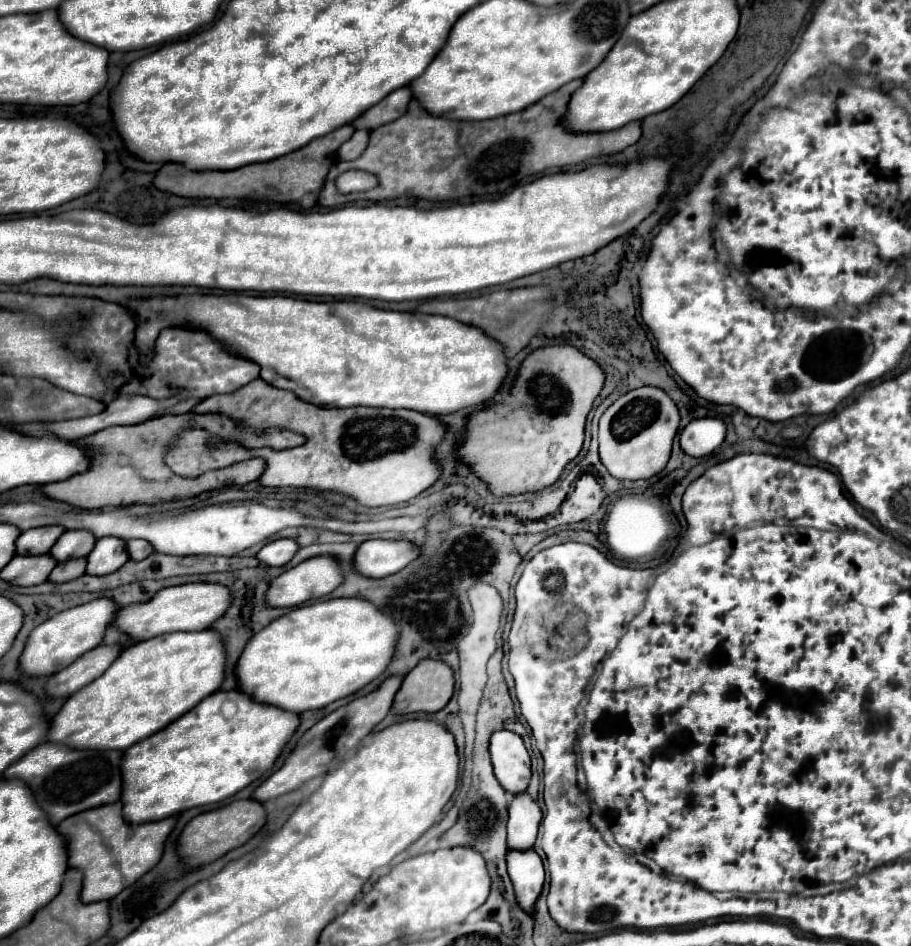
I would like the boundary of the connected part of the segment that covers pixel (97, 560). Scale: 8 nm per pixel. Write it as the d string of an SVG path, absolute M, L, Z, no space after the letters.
M103 537L87 555L87 575L109 575L129 561L125 541L117 537Z

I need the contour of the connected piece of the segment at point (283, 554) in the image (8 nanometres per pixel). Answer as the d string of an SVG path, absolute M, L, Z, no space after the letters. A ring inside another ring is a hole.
M277 539L263 545L257 553L257 559L267 567L283 567L293 559L297 549L299 545L293 539Z

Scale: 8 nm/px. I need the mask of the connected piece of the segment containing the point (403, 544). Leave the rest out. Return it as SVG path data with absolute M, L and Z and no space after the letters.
M371 539L359 545L353 557L353 567L359 575L381 579L387 575L393 575L401 571L405 565L409 565L419 551L411 547L407 541L383 541L383 539Z

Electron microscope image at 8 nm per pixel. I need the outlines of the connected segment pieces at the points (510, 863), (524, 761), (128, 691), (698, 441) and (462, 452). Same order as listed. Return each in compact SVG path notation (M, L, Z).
M507 851L507 871L509 877L515 885L515 893L517 893L517 901L519 905L531 915L533 913L533 905L541 893L543 881L545 881L545 871L543 871L543 861L535 851Z
M507 729L495 731L489 739L489 753L497 781L511 795L525 791L531 779L531 761L523 739Z
M211 629L197 633L183 633L183 631L167 633L153 637L149 641L135 643L123 649L119 659L115 659L115 663L111 663L111 667L99 679L79 689L65 701L59 713L51 719L51 735L47 735L47 741L57 745L67 745L71 749L125 751L137 741L153 735L155 731L161 731L171 721L191 711L201 699L217 691L223 681L223 667L225 667L225 649L221 637Z
M715 417L691 421L681 431L681 449L691 457L711 455L725 439L725 423Z
M549 345L535 349L523 359L519 367L519 373L513 383L513 395L511 395L513 401L473 411L467 417L465 437L455 451L457 459L465 463L471 473L483 479L495 497L535 493L545 487L551 487L561 477L565 465L579 455L583 447L585 421L593 407L593 401L603 389L603 383L605 383L605 373L599 367L599 363L589 359L577 347Z

